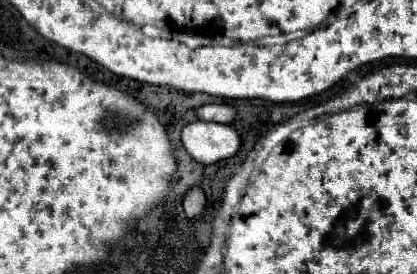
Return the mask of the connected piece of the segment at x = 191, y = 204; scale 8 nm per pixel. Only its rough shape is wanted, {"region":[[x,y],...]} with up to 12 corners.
{"region":[[192,188],[184,196],[188,220],[200,218],[206,208],[202,188]]}

